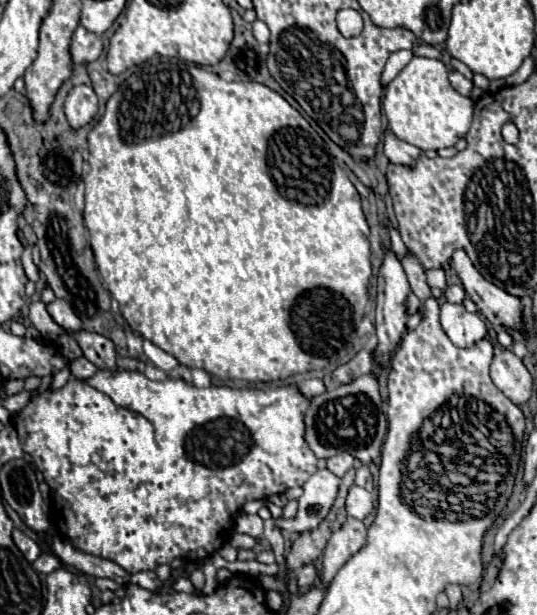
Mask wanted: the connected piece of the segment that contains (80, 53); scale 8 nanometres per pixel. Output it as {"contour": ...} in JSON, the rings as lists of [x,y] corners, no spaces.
{"contour":[[[79,26],[73,34],[71,42],[71,56],[75,64],[89,64],[95,62],[103,52],[103,40],[89,32],[85,26]]]}

